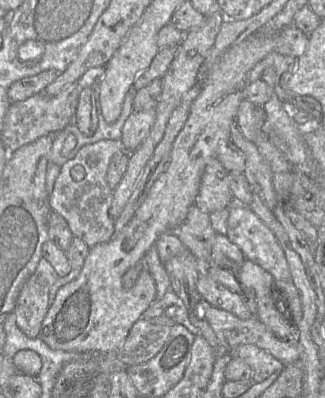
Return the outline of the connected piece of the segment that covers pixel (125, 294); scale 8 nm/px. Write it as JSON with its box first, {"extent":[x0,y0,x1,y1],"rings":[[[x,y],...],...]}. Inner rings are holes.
{"extent":[38,34,275,354],"rings":[[[254,34],[227,50],[205,69],[201,76],[200,94],[191,105],[188,118],[173,142],[165,170],[156,179],[130,222],[109,241],[90,248],[78,276],[58,290],[53,303],[49,306],[38,337],[51,349],[76,353],[115,354],[122,346],[132,325],[156,299],[155,281],[147,267],[142,268],[131,288],[124,288],[123,275],[143,261],[145,254],[155,245],[161,234],[171,233],[184,222],[189,208],[194,205],[206,165],[212,159],[216,159],[219,143],[230,141],[230,129],[232,124],[236,123],[239,105],[244,100],[243,90],[248,83],[249,73],[273,52],[275,35]]]}

